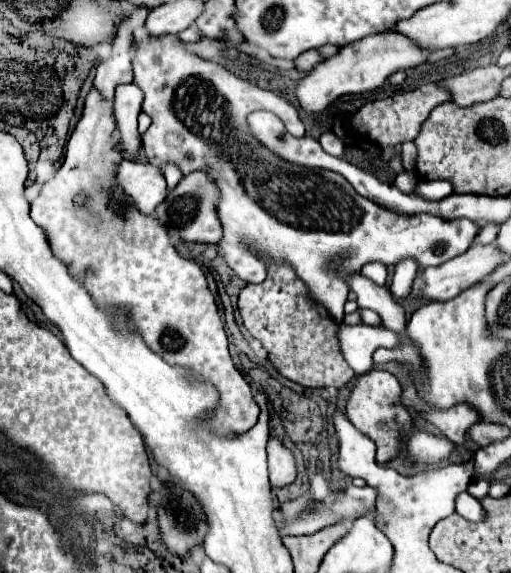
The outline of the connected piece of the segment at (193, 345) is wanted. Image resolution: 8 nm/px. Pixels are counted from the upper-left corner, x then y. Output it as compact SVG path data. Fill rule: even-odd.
M91 89L83 105L81 119L77 121L69 137L63 167L59 169L55 179L47 181L41 187L39 197L31 201L31 217L37 225L41 225L47 231L53 253L69 265L73 277L85 283L89 293L95 297L97 305L101 307L121 305L129 309L137 331L141 331L145 343L153 351L157 351L167 363L197 369L199 375L215 383L215 387L221 391L221 407L217 409L217 415L213 415L213 427L217 427L217 431L225 431L225 435L249 431L257 423L259 405L253 397L251 385L245 381L245 377L237 371L237 367L231 361L225 327L219 317L215 297L207 287L205 273L199 267L199 263L195 263L193 259L185 259L171 245L167 229L157 217L143 215L137 209L129 207L129 197L121 191L115 179L117 165L123 159L121 149L113 141L115 125L117 121L113 115L113 99L105 99L97 89ZM77 195L85 195L83 205L75 205Z

